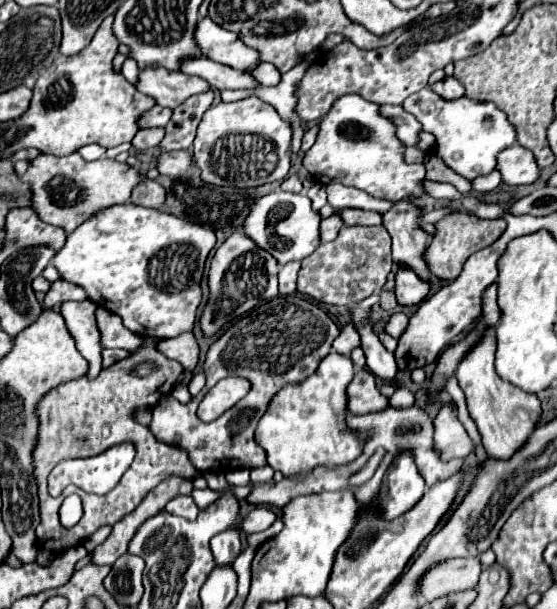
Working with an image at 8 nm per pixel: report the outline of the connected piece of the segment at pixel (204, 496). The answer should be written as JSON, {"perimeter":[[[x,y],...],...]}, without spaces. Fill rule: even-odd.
{"perimeter":[[[193,489],[191,495],[193,495],[199,509],[205,509],[209,503],[215,501],[215,493],[211,489]]]}

